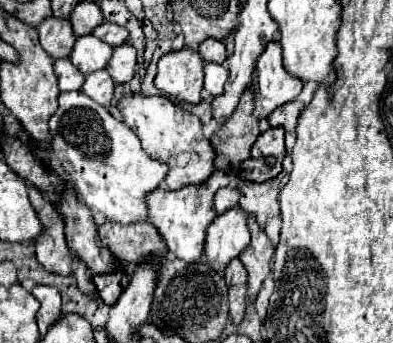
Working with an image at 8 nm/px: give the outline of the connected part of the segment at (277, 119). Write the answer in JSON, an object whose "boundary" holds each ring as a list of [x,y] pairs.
{"boundary":[[[302,101],[286,103],[286,105],[282,105],[270,113],[268,123],[270,123],[270,127],[284,127],[286,131],[294,131],[296,123],[298,123],[298,115],[302,109],[304,109]]]}

